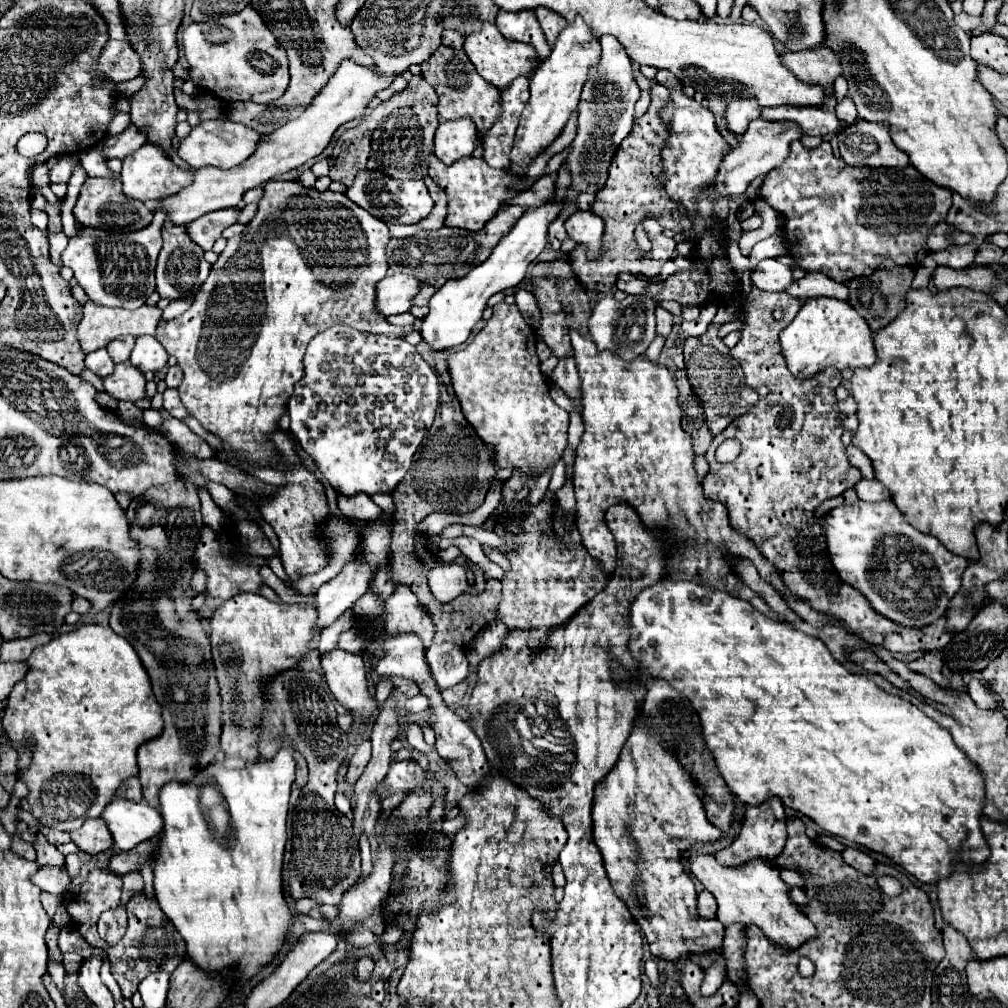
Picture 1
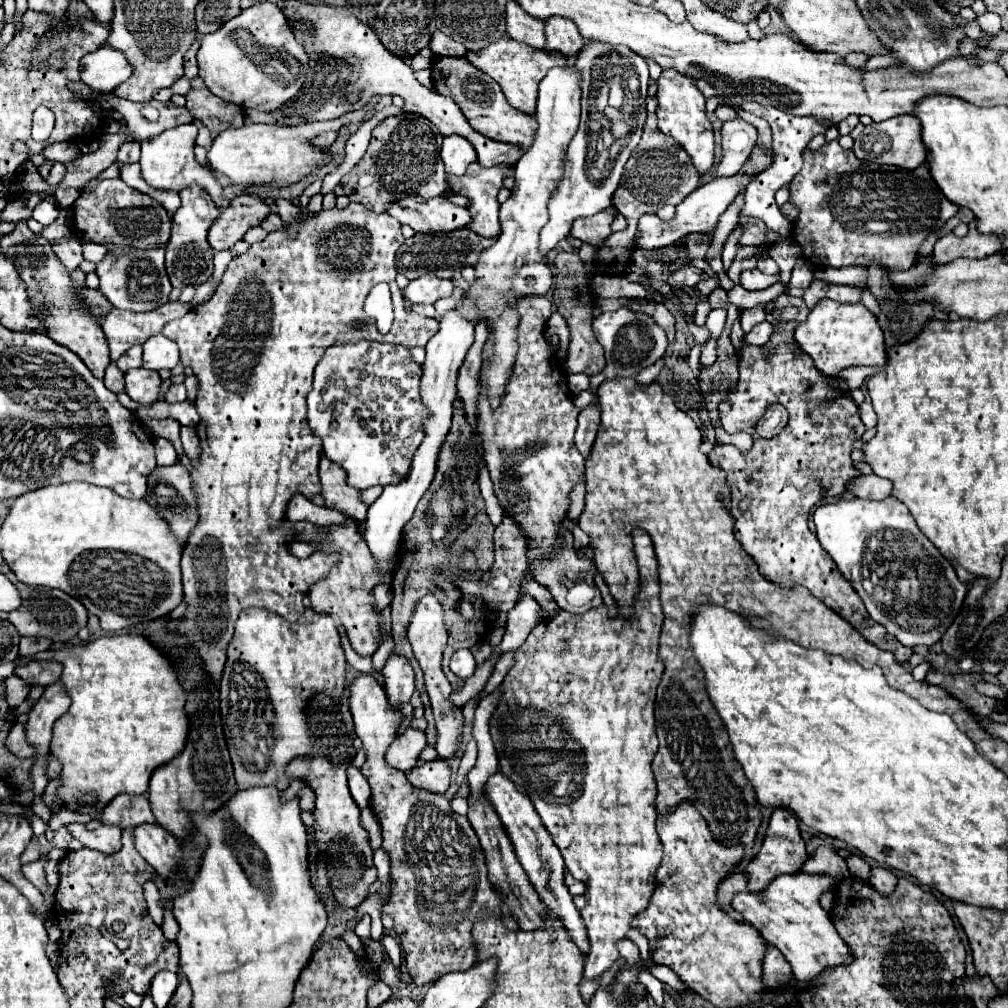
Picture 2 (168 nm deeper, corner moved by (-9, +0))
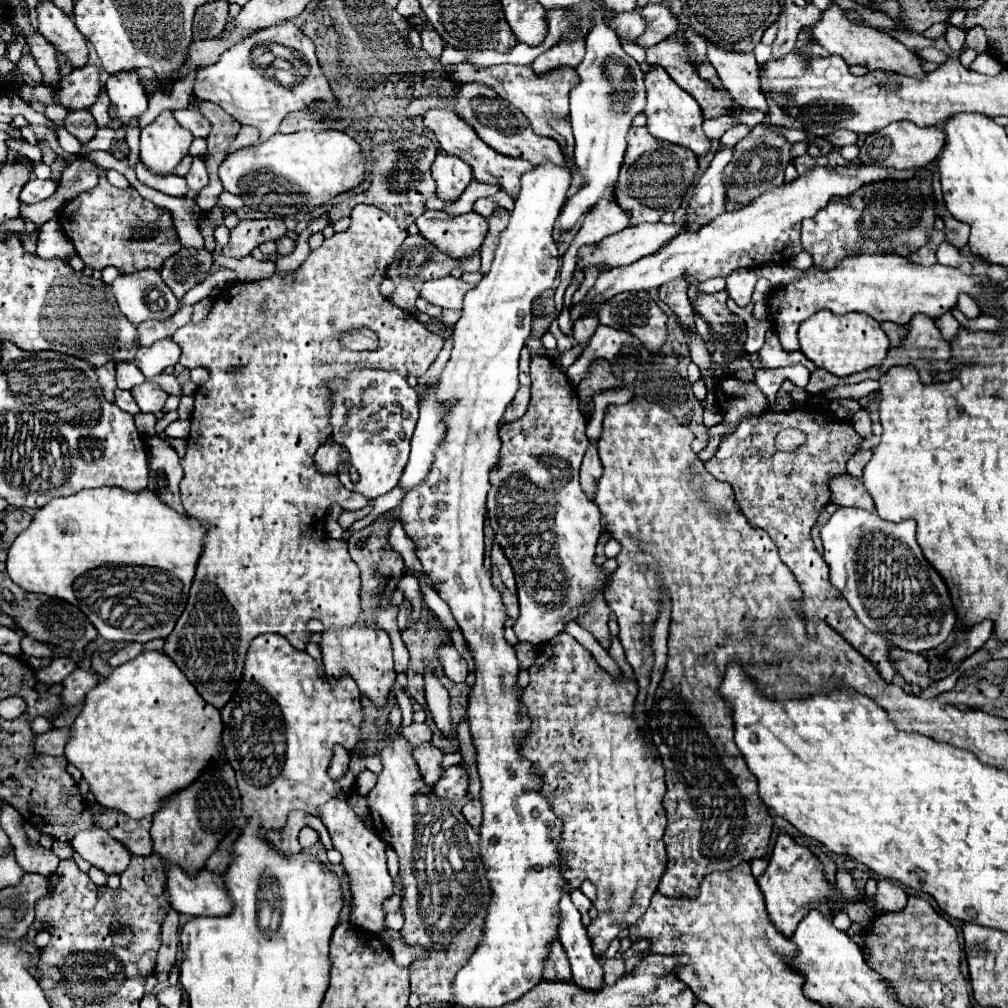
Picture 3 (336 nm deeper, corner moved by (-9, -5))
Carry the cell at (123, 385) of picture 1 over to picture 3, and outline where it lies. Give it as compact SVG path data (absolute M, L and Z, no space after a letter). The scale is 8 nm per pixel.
M149 381L135 387L131 393L143 413L159 413L169 397L167 393L163 393L163 389L159 389L159 385L149 383Z

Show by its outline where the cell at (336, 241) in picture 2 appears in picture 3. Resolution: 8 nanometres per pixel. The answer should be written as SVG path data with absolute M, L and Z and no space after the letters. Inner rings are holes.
M357 205L353 209L349 229L345 233L335 233L331 239L325 239L319 249L311 251L307 261L297 271L285 273L285 275L283 273L273 273L269 279L263 279L263 281L247 281L247 283L237 283L229 289L223 289L219 293L219 297L215 299L213 309L211 309L211 313L205 321L187 323L185 327L175 331L175 335L173 335L173 341L181 347L179 363L185 365L185 367L205 367L211 375L209 381L205 385L201 385L195 393L195 409L193 409L193 415L191 415L191 433L189 433L189 439L187 439L185 457L181 459L181 467L183 467L185 475L183 475L181 485L179 485L181 503L183 503L187 515L199 517L201 521L209 521L209 531L205 535L203 555L201 555L199 565L197 565L197 573L195 573L195 579L193 579L193 585L191 585L187 607L185 607L183 615L179 617L171 635L165 639L165 645L163 645L161 651L177 663L177 667L193 683L193 687L199 691L199 695L217 709L223 709L223 705L227 705L227 701L231 701L231 697L235 695L235 689L239 687L239 677L243 677L243 659L247 657L247 649L249 649L249 645L255 637L259 637L263 633L279 633L295 649L305 651L305 647L309 643L309 635L311 635L311 631L307 629L309 619L319 619L319 621L323 621L325 627L355 625L355 621L359 621L359 615L361 615L359 567L349 557L347 541L345 539L331 539L325 533L325 515L327 515L327 509L333 503L339 503L343 509L355 511L355 509L363 509L369 503L369 499L363 497L363 495L347 491L341 485L341 481L337 479L337 475L321 473L317 469L315 461L313 461L313 455L319 449L319 445L323 445L331 435L331 425L329 425L331 391L327 389L327 381L331 377L347 377L347 373L351 373L355 369L361 369L361 367L387 369L387 371L393 369L397 373L403 373L403 377L411 377L411 375L421 377L421 375L425 375L429 365L435 361L437 353L443 349L443 339L439 335L429 333L415 317L411 317L407 311L395 307L389 299L385 299L379 293L379 285L385 279L385 271L387 271L389 263L393 261L395 253L399 251L405 237L407 237L407 231L403 231L395 221L391 221L391 217L387 213L383 213L381 209L371 207L371 205ZM263 303L267 303L269 307L261 309ZM361 327L377 333L377 337L379 337L379 349L377 351L351 351L351 349L347 349L339 343L339 337L343 333L353 331L353 329L361 329Z

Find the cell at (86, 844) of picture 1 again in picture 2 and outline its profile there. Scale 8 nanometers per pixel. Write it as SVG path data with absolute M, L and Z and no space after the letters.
M69 824L69 832L87 848L113 854L121 848L121 830L117 826L101 826L93 832L85 830L81 824Z

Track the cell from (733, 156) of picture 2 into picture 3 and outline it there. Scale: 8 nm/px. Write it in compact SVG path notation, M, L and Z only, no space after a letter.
M733 149L715 153L711 165L695 185L687 209L687 217L691 217L691 229L687 231L695 233L695 229L709 225L717 215L725 213L725 185L721 175L727 163L731 163L731 157L733 157Z

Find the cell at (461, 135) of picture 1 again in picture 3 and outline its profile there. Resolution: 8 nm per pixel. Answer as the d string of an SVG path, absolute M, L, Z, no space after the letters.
M437 155L431 165L431 175L437 185L437 197L443 201L457 201L471 183L471 167L453 155Z

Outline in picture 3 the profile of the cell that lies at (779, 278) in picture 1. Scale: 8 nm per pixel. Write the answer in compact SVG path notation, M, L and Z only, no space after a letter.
M735 269L725 277L725 281L727 281L725 291L729 299L733 299L739 307L745 307L751 303L751 295L757 281L757 275L753 269Z

